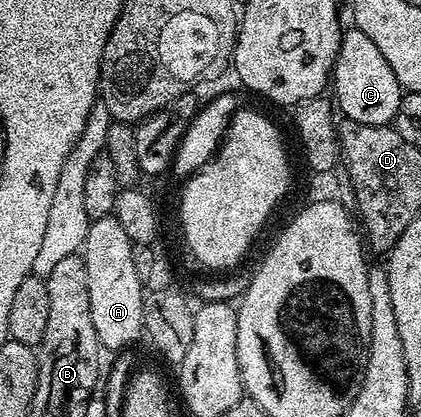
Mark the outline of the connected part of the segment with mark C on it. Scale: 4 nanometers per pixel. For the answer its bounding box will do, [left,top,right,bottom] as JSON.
[333,28,405,126]

